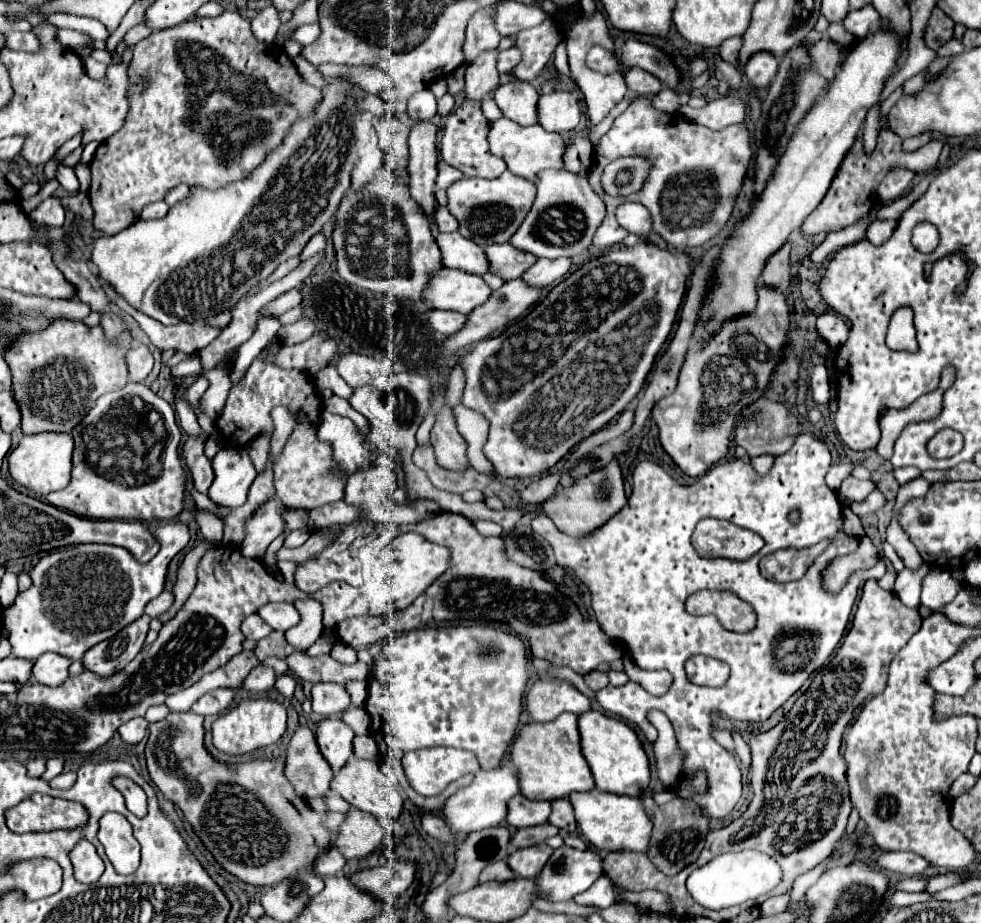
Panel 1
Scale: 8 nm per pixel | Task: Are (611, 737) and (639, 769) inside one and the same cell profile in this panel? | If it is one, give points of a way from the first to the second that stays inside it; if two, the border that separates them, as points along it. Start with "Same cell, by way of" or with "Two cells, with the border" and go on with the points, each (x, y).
Same cell, by way of (628, 751)

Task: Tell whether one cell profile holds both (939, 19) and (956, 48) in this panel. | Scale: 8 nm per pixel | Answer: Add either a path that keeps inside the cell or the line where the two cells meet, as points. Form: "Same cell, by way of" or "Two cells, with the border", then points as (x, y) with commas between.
Two cells, with the border (936, 51), (941, 46), (943, 46), (943, 44), (946, 44), (947, 42), (949, 42), (949, 40), (952, 40), (954, 37)

